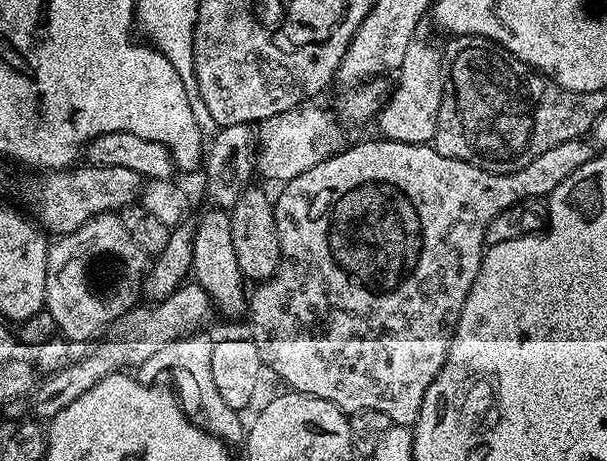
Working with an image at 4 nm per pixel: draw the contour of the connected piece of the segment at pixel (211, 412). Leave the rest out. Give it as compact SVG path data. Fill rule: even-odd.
M187 333L175 340L166 343L153 357L138 364L137 378L140 383L158 384L162 375L171 378L170 386L175 392L180 407L188 419L192 419L203 431L217 436L228 445L242 444L245 439L245 423L242 423L240 412L229 409L225 401L217 393L217 384L213 382L213 372L209 365L209 357L213 357L212 336L199 335L203 333Z

